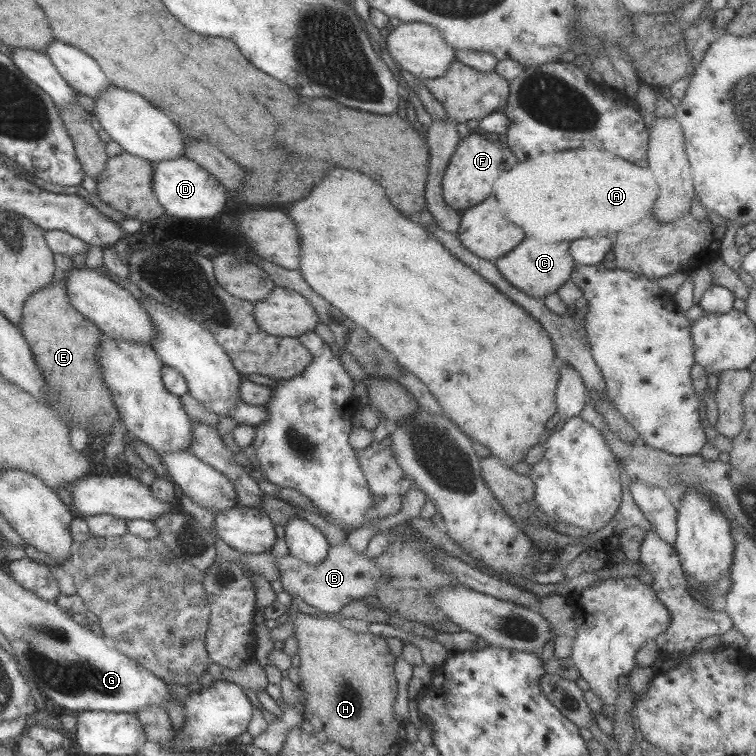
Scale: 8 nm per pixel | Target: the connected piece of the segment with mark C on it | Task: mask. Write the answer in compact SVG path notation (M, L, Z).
M525 237L515 248L506 252L503 256L493 260L497 270L504 279L528 294L542 300L547 294L553 294L570 277L574 260L568 251L570 241L559 243L542 243L533 237Z

